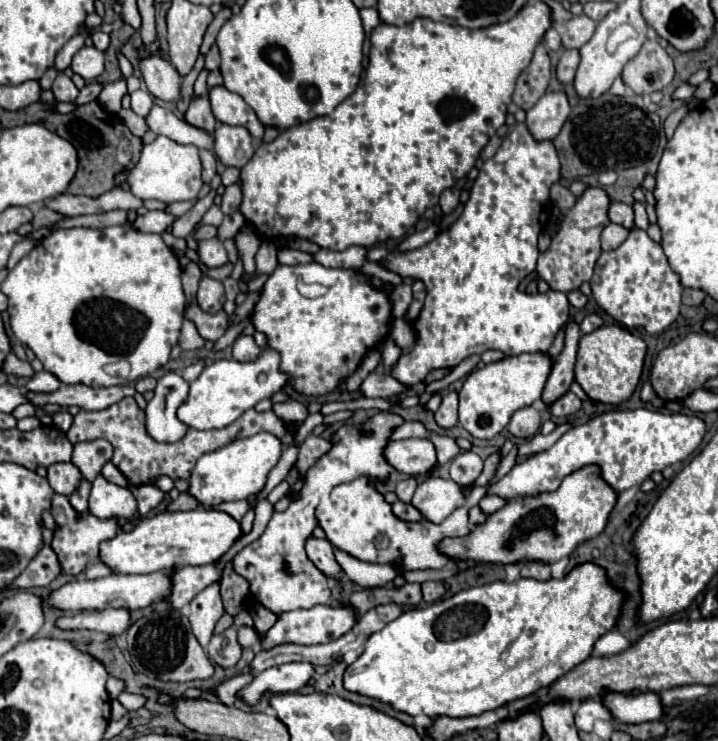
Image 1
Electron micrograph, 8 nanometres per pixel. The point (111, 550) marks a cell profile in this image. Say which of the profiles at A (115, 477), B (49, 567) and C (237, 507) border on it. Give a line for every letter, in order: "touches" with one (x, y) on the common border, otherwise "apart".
A: apart
B: apart
C: touches (226, 514)

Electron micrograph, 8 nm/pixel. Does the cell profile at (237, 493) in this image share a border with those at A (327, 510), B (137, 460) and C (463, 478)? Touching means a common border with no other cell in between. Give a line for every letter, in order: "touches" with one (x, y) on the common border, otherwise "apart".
A: apart
B: touches (229, 442)
C: apart

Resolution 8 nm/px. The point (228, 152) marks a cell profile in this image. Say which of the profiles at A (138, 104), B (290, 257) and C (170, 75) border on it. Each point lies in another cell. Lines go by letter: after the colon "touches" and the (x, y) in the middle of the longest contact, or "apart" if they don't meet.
A: apart
B: apart
C: apart

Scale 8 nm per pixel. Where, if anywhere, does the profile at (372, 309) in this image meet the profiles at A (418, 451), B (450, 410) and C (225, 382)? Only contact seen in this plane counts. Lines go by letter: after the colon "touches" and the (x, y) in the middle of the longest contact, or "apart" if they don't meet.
A: apart
B: apart
C: touches (279, 364)

